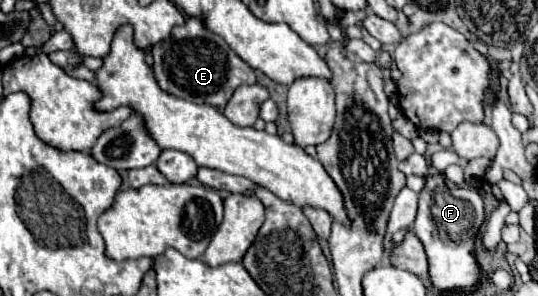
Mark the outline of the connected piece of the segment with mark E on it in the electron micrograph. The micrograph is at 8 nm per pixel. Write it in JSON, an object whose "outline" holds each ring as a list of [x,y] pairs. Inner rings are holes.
{"outline":[[[188,17],[186,25],[174,27],[172,37],[172,43],[164,47],[162,55],[160,45],[154,47],[152,69],[160,89],[164,89],[166,93],[198,105],[212,105],[216,109],[224,109],[232,93],[242,83],[256,83],[254,69],[248,63],[244,63],[220,35],[208,31],[200,17]],[[162,67],[172,67],[172,71],[164,71]]]}

